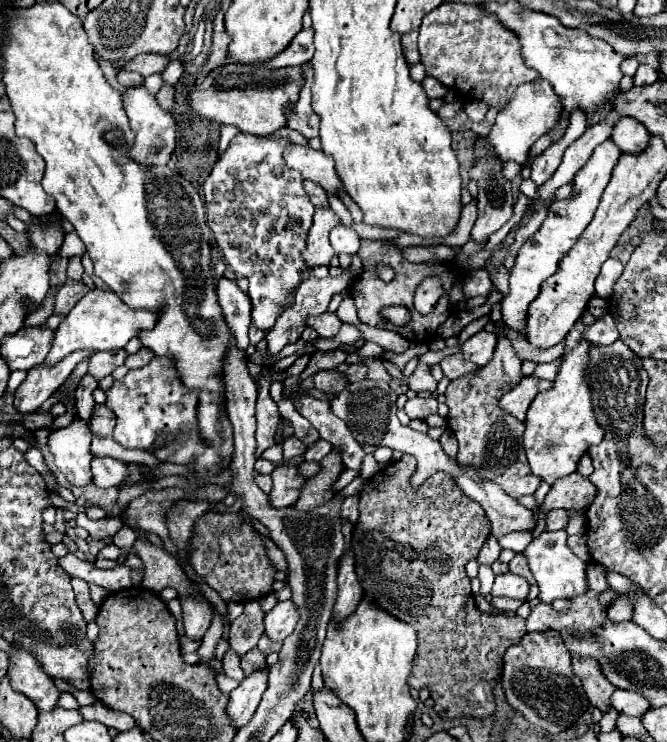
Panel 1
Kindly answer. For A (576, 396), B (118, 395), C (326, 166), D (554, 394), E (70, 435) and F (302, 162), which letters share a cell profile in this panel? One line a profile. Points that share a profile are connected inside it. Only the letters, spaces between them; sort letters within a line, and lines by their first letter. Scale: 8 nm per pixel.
A D
B
C F
E

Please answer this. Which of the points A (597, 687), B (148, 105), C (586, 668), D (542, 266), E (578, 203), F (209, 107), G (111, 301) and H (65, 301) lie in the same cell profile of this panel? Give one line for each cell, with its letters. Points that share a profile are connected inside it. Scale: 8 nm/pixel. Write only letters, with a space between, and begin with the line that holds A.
A C
B
D E
F
G
H

